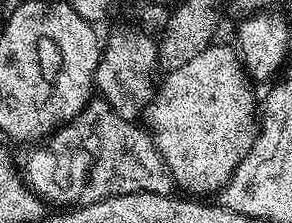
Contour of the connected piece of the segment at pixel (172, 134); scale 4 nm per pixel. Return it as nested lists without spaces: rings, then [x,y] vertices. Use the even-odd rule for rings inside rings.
[[[211,44],[207,50],[200,52],[200,56],[196,56],[188,64],[184,64],[184,68],[176,68],[169,71],[165,75],[166,78],[157,87],[154,98],[151,100],[149,106],[144,113],[144,122],[148,127],[149,133],[152,135],[154,144],[158,151],[162,154],[162,159],[168,164],[168,168],[174,176],[175,183],[185,182],[183,191],[186,191],[192,196],[214,196],[222,187],[228,184],[228,180],[236,172],[236,168],[244,160],[244,156],[248,156],[248,152],[252,148],[254,138],[258,134],[259,123],[256,121],[256,102],[254,106],[254,90],[251,79],[248,77],[241,57],[233,45],[218,46],[219,44]]]

